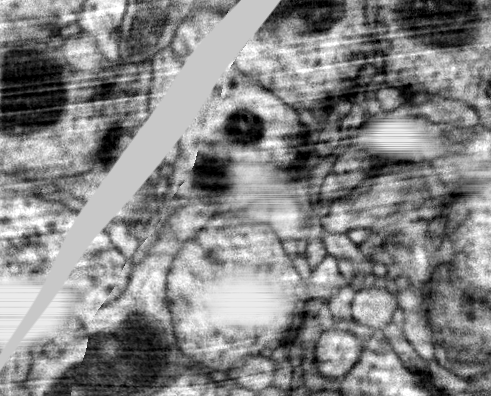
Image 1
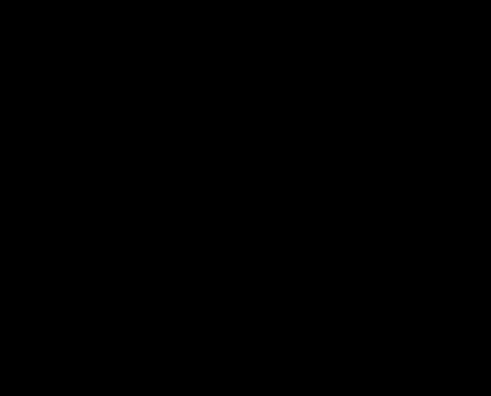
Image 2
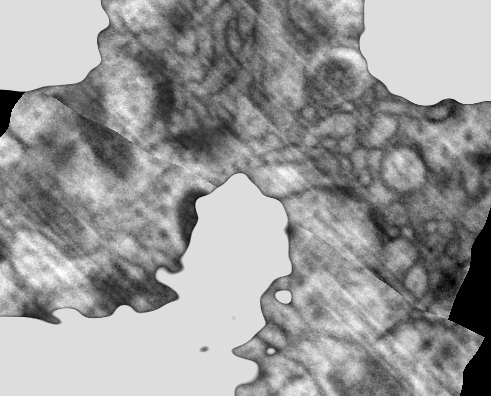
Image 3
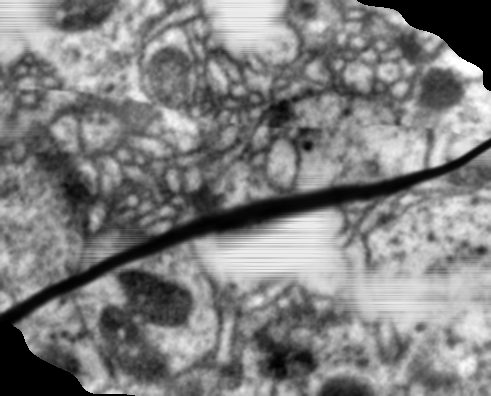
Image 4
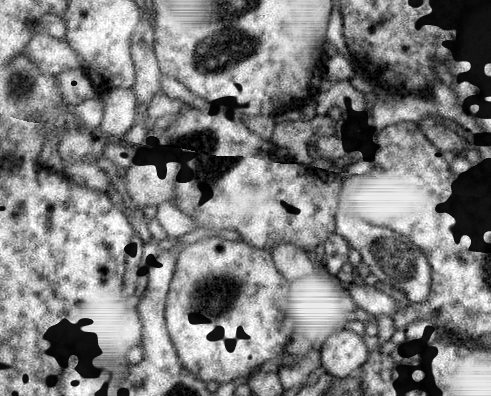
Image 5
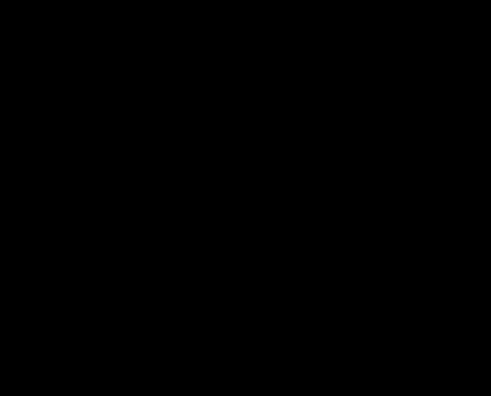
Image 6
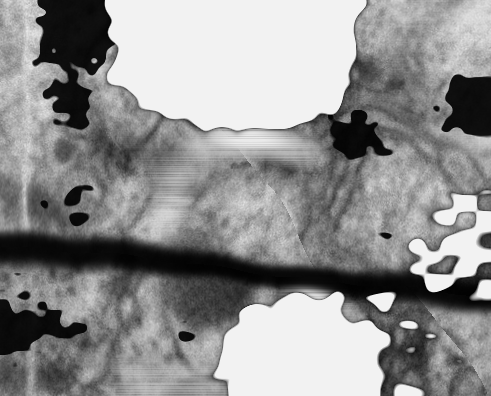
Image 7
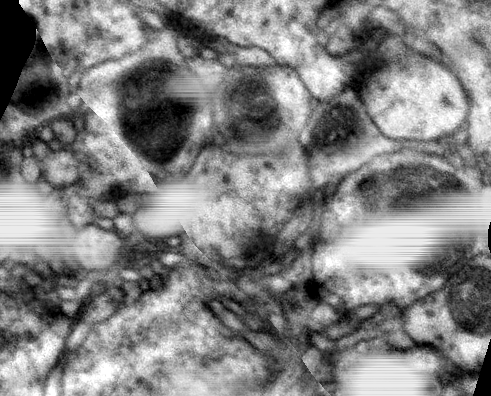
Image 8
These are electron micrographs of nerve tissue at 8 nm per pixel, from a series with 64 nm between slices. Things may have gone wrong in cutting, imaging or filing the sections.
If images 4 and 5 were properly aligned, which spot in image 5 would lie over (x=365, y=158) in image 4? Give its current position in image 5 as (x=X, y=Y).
(x=224, y=309)

